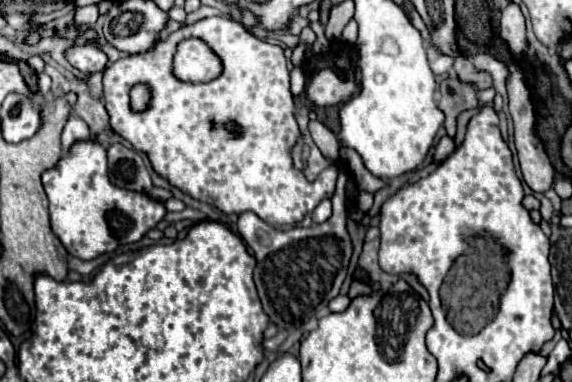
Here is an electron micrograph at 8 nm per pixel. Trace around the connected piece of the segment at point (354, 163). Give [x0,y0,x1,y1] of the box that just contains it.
[341,148,385,194]

